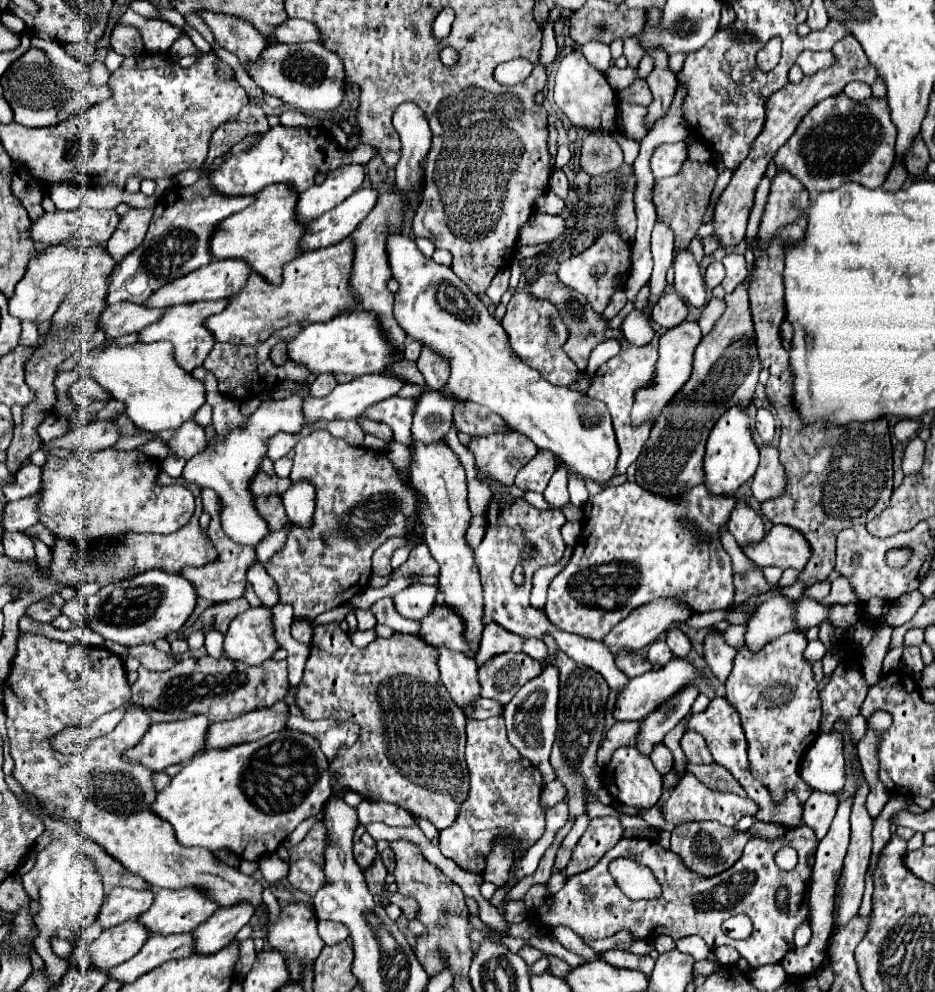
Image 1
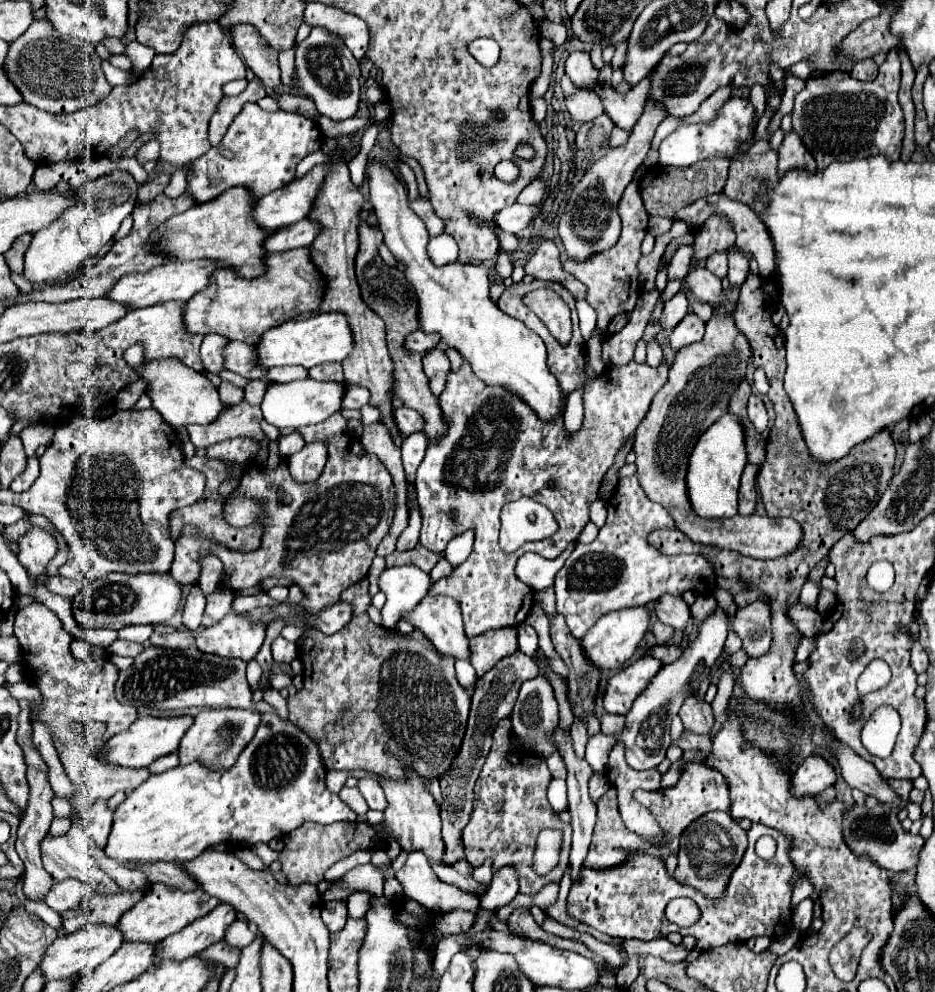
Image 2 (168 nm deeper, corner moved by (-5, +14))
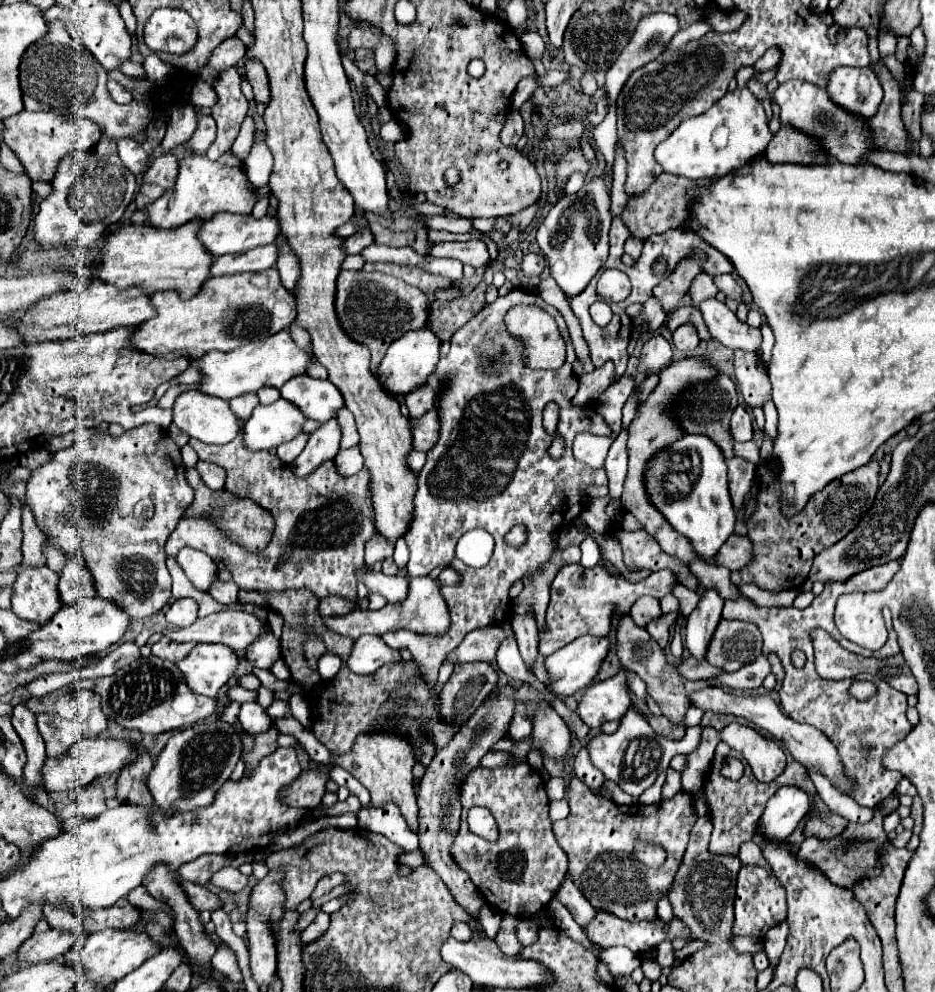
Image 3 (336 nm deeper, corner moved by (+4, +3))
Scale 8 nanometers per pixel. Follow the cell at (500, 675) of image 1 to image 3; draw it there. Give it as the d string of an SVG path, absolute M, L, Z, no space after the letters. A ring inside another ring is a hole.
M506 683L504 687L496 687L482 701L482 705L468 717L468 721L460 727L456 737L448 743L448 747L444 747L432 759L432 763L428 765L426 775L420 783L420 789L418 789L418 803L420 803L418 837L420 837L422 855L424 855L424 865L434 869L440 875L440 879L448 885L452 895L456 895L458 903L474 917L478 915L478 909L482 907L484 899L482 899L480 891L474 887L474 883L468 879L468 875L460 867L456 867L456 861L450 855L450 847L460 829L460 813L462 813L460 787L462 787L464 779L468 777L468 773L472 773L480 765L480 759L506 735L508 723L512 719L514 691L516 689Z

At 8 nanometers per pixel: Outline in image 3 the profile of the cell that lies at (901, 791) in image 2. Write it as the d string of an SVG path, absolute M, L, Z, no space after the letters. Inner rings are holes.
M892 793L890 797L886 797L876 809L874 809L874 817L872 821L860 825L860 823L848 823L844 827L844 831L832 839L818 839L816 835L810 835L804 839L804 843L800 845L800 859L808 859L810 863L816 863L816 867L820 867L820 871L824 871L824 875L828 875L828 879L832 879L832 883L840 885L840 887L854 887L856 883L868 879L868 877L876 877L880 875L882 867L880 867L880 855L884 845L888 845L888 835L884 831L884 817L890 815L892 811L898 809L898 795Z

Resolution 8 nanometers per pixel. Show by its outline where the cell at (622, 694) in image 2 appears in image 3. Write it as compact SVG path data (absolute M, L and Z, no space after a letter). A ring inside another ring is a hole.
M626 671L606 681L592 683L580 699L578 715L588 727L600 727L606 721L618 721L632 705Z

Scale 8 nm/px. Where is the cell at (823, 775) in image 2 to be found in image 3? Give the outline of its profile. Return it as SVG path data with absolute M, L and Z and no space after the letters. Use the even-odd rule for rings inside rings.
M794 785L780 787L760 817L758 833L768 839L786 839L810 811L810 797Z

